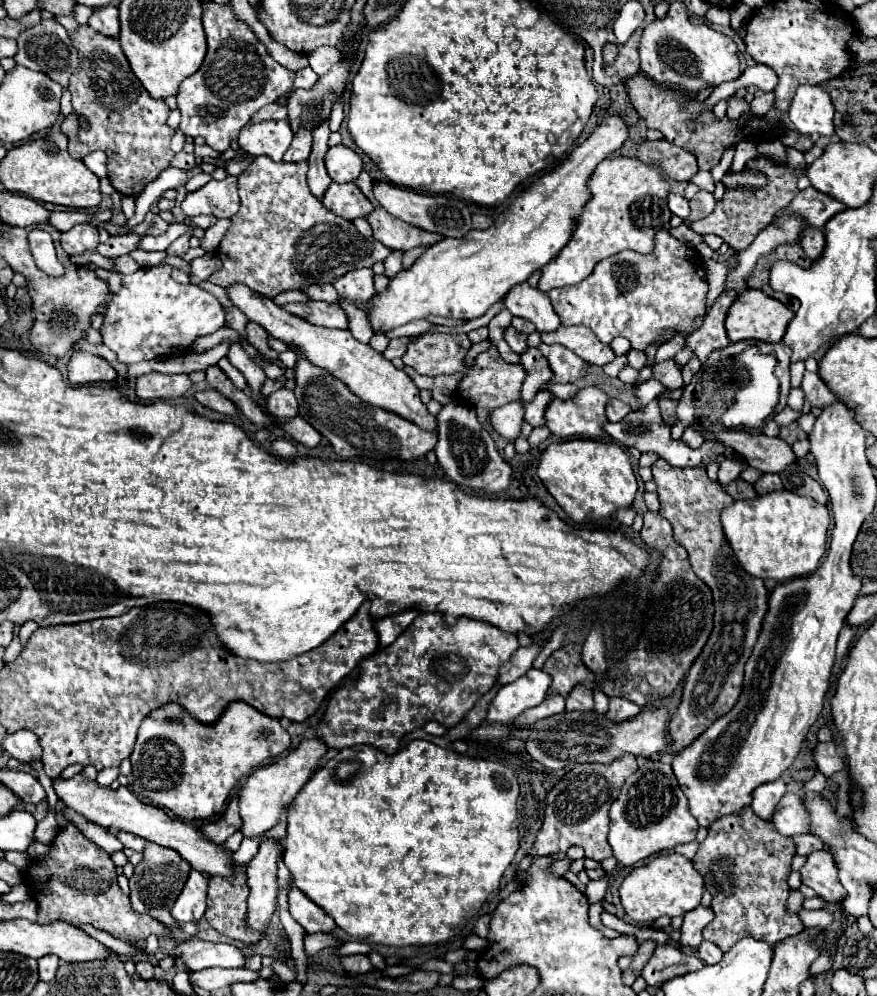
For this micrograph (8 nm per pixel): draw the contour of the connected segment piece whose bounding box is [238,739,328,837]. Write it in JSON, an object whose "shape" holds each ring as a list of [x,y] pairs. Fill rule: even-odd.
{"shape":[[[304,739],[298,749],[294,749],[288,757],[278,759],[272,765],[264,765],[256,769],[246,783],[240,787],[240,815],[242,815],[242,833],[244,837],[256,837],[264,831],[278,825],[280,815],[288,813],[288,807],[296,799],[296,795],[302,791],[302,787],[312,779],[312,775],[318,771],[322,757],[328,753],[328,745],[320,739]]]}

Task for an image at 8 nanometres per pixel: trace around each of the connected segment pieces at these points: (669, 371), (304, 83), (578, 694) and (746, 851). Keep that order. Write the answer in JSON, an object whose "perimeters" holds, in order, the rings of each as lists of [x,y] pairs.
{"perimeters":[[[[668,359],[668,361],[662,361],[662,363],[654,365],[654,375],[652,377],[658,379],[668,389],[680,389],[684,385],[680,365],[674,359]]],[[[306,67],[306,69],[296,71],[296,81],[294,81],[294,87],[310,89],[310,87],[314,87],[314,85],[316,85],[316,81],[318,81],[318,75],[316,75],[310,67]]],[[[582,683],[576,685],[566,699],[566,711],[590,711],[592,707],[594,707],[592,689]]],[[[752,807],[716,819],[716,823],[708,827],[708,837],[700,843],[692,859],[696,871],[704,879],[704,887],[712,893],[712,909],[716,915],[714,921],[704,927],[704,939],[728,951],[748,935],[768,939],[768,943],[798,935],[804,929],[800,917],[786,913],[786,899],[790,893],[786,879],[794,855],[796,849],[792,839],[780,835],[770,821],[754,815]]]]}

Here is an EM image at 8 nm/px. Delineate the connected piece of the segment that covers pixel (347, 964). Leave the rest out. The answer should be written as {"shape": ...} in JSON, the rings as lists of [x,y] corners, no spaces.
{"shape":[[[350,955],[342,959],[342,971],[352,973],[352,975],[362,975],[372,971],[372,963],[366,955]]]}

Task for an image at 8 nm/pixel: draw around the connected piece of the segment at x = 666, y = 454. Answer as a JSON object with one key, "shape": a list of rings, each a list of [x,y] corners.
{"shape":[[[652,401],[650,405],[646,405],[640,411],[628,413],[628,417],[622,419],[622,421],[618,421],[618,423],[606,423],[604,429],[618,443],[622,443],[626,447],[636,447],[640,453],[652,451],[660,459],[668,461],[672,467],[708,467],[710,461],[716,461],[720,465],[726,457],[736,457],[736,451],[732,447],[726,447],[720,441],[704,441],[702,447],[692,449],[682,439],[672,439],[670,427],[662,421],[662,415],[660,415],[660,409],[658,409],[658,403],[656,401]]]}

